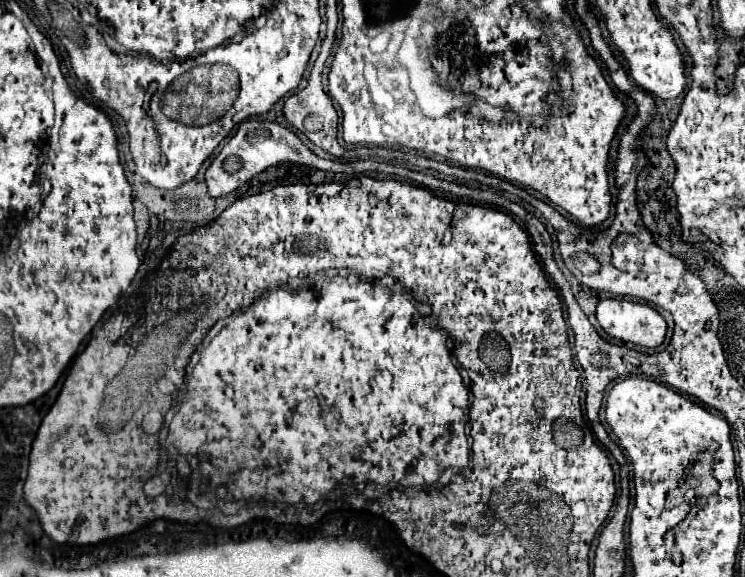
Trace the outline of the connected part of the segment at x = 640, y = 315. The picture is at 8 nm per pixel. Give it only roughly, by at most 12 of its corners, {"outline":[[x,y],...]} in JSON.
{"outline":[[601,300],[597,322],[609,336],[661,346],[667,324],[655,308]]}

